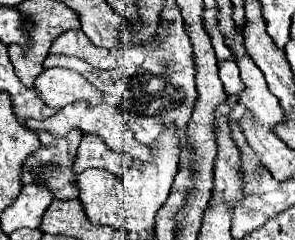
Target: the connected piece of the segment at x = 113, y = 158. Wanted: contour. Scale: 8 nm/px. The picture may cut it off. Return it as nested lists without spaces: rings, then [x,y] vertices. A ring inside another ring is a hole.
[[[87,134],[79,144],[73,170],[75,174],[81,174],[87,168],[105,168],[115,176],[123,176],[123,170],[127,170],[127,166],[131,166],[131,158],[109,150],[99,136]]]

